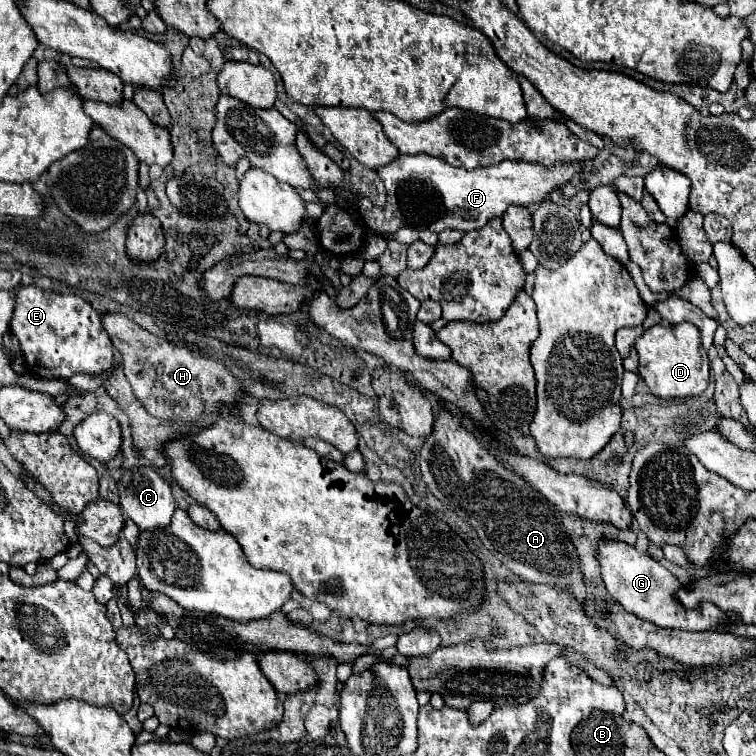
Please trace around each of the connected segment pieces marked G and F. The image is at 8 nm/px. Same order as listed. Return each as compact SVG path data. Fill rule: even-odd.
M621 541L603 543L599 547L599 563L607 591L615 597L617 603L621 603L629 613L637 615L639 619L645 619L657 627L683 629L683 631L709 631L715 627L733 625L729 621L729 615L709 601L703 601L695 609L683 607L677 601L677 591L683 587L681 581L673 573L669 573L661 563L657 563L653 557L639 553L635 547L627 543Z
M401 155L393 163L381 167L377 173L385 183L387 201L383 207L383 225L371 227L375 233L395 233L401 227L429 229L429 231L475 231L481 229L487 221L497 215L503 215L507 207L521 205L529 207L531 203L543 201L551 191L571 181L573 175L581 173L583 163L567 161L553 167L543 167L539 163L525 161L501 161L491 167L463 169L453 167L447 161L429 157L429 155Z

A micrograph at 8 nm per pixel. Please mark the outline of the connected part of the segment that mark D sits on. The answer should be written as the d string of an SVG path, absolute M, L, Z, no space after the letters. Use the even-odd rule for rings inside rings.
M679 323L675 331L671 325L653 325L635 341L635 349L639 353L639 375L655 397L689 397L705 391L709 383L709 359L701 355L701 335L693 323Z

